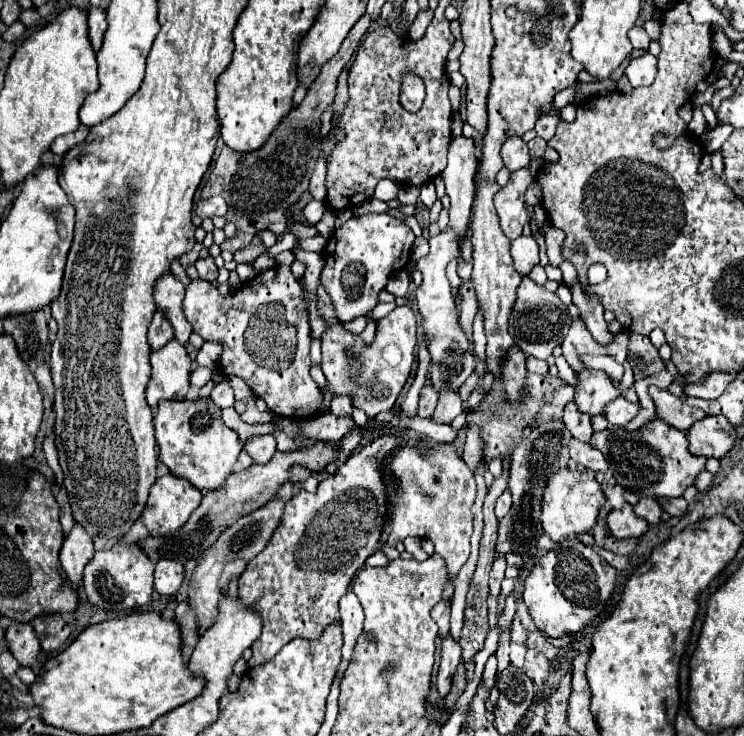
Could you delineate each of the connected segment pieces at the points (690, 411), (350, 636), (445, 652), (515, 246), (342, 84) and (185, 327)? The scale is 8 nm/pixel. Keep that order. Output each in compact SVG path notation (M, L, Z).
M649 387L649 397L655 403L657 419L673 425L679 431L689 429L695 421L705 417L705 413L701 413L701 409L693 409L691 405L687 405L687 401L683 401L679 397L673 397L669 391Z
M351 589L339 601L339 613L341 613L341 625L343 625L343 653L335 677L341 680L349 661L351 661L355 641L363 631L363 609Z
M449 635L441 641L441 665L437 671L437 685L435 685L437 693L439 693L439 701L449 693L451 677L453 677L459 663L461 663L461 647Z
M517 237L511 241L511 257L513 267L517 267L517 273L529 275L529 271L539 263L539 247L533 237Z
M343 69L343 71L341 71L341 75L339 75L339 81L337 81L335 115L333 115L333 119L337 117L337 113L341 113L341 109L345 107L345 103L343 103L343 101L347 101L347 99L349 99L349 95L347 95L347 69Z
M169 271L155 283L155 293L153 295L155 295L157 307L161 311L165 311L167 319L171 321L171 325L175 329L175 339L179 343L187 343L193 329L187 323L183 309L181 309L181 301L185 297L183 283Z

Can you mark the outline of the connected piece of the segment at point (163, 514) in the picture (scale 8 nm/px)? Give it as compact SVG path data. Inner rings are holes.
M167 473L153 483L141 521L147 525L151 535L173 533L197 509L201 497L201 491L189 481Z

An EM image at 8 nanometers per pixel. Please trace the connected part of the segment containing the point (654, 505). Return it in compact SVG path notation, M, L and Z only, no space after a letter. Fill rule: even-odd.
M643 497L643 499L639 499L637 505L633 507L633 511L635 511L637 517L645 519L649 525L659 523L659 517L661 517L661 513L663 513L661 505L659 505L655 499L651 499L651 497Z

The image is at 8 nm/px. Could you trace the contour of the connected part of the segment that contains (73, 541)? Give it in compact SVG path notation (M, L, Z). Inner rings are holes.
M75 525L69 537L65 539L59 559L71 583L71 589L79 589L83 579L83 569L93 559L93 539L83 531L81 525Z

